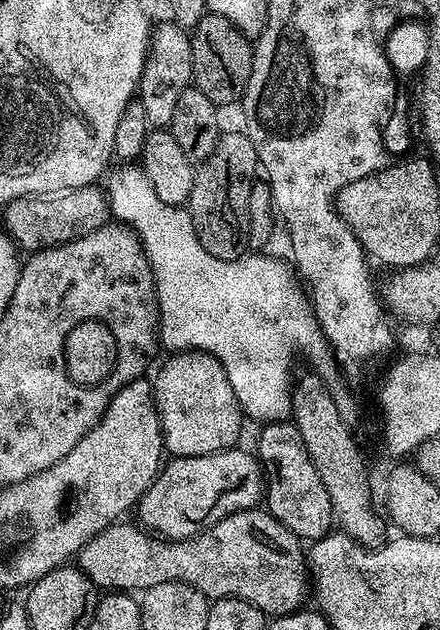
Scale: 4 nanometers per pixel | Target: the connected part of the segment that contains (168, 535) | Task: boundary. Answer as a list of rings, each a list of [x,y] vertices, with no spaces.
[[[235,446],[224,452],[213,452],[203,456],[173,457],[159,471],[158,477],[152,481],[142,499],[138,501],[137,523],[145,531],[157,533],[159,537],[167,540],[189,540],[190,537],[197,536],[204,529],[220,522],[228,514],[255,507],[264,496],[264,468],[253,451],[241,452],[240,449],[241,447]]]

